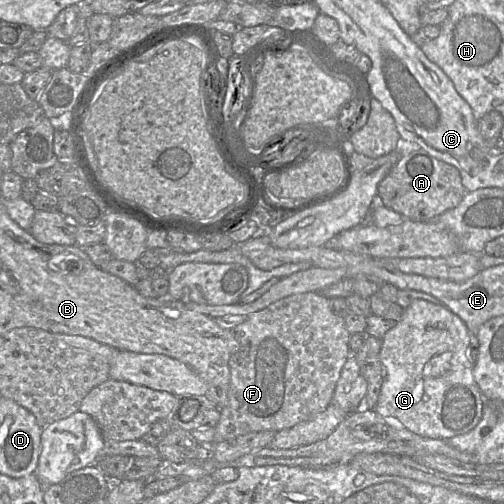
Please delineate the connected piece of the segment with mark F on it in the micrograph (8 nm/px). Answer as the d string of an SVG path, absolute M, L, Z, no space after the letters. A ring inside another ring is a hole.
M307 292L294 294L280 299L268 307L251 313L245 320L233 329L235 339L238 341L238 350L229 359L230 385L227 404L220 410L220 419L215 427L214 444L248 434L271 430L279 432L291 428L299 423L308 421L323 412L332 402L333 394L340 378L342 368L349 358L348 343L350 333L344 326L344 319L334 314L330 307L330 299L324 297L320 292Z

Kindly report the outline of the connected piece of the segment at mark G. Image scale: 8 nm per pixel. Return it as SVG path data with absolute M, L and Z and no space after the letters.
M423 299L414 300L407 308L404 309L401 320L394 327L390 328L382 339L382 347L379 358L384 367L384 381L374 410L387 421L393 421L395 423L400 422L408 430L422 437L448 441L456 435L471 431L480 422L484 407L484 397L473 376L474 365L468 359L468 348L472 339L473 333L468 330L462 319L443 304L433 304Z

